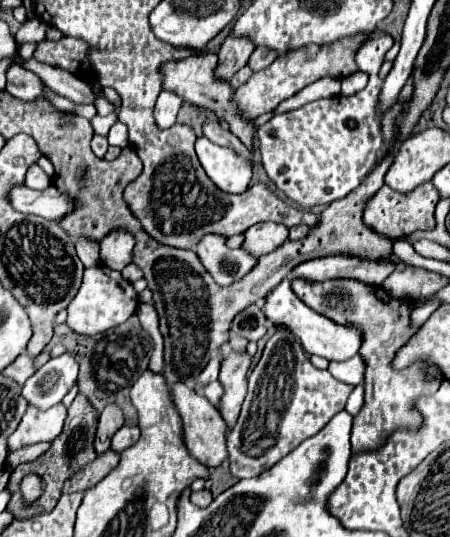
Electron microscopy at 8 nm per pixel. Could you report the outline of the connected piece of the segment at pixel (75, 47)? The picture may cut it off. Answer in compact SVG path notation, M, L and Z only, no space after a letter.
M65 36L57 42L51 42L51 40L37 42L33 58L39 62L45 62L45 64L61 66L63 70L69 70L73 74L77 70L81 70L81 66L85 66L85 70L89 70L89 74L91 74L91 66L89 66L89 60L85 54L87 54L85 42L81 42L79 38Z

